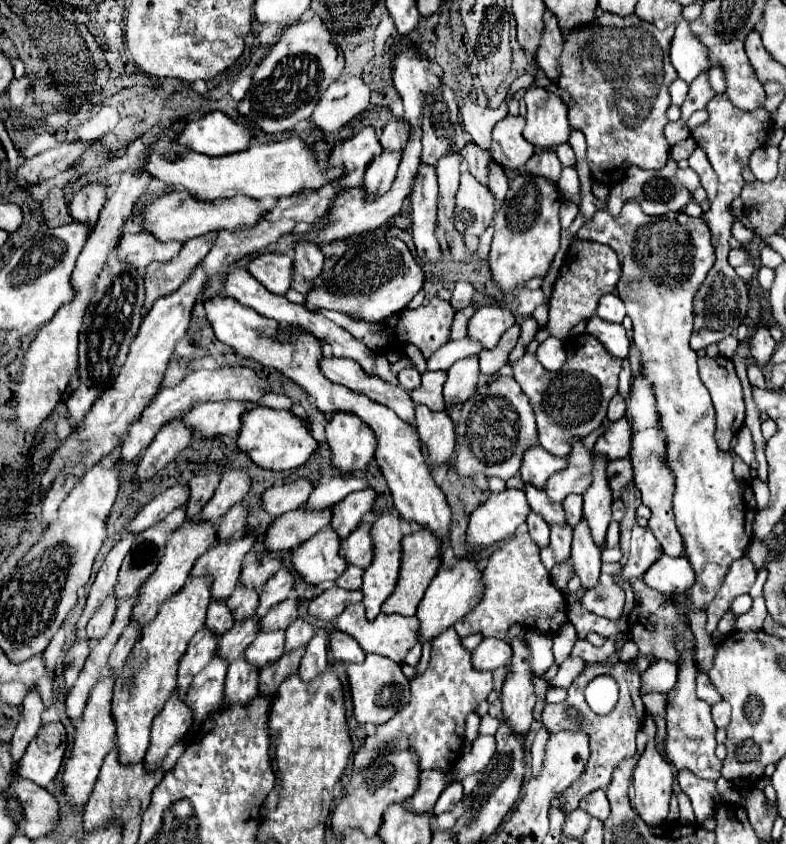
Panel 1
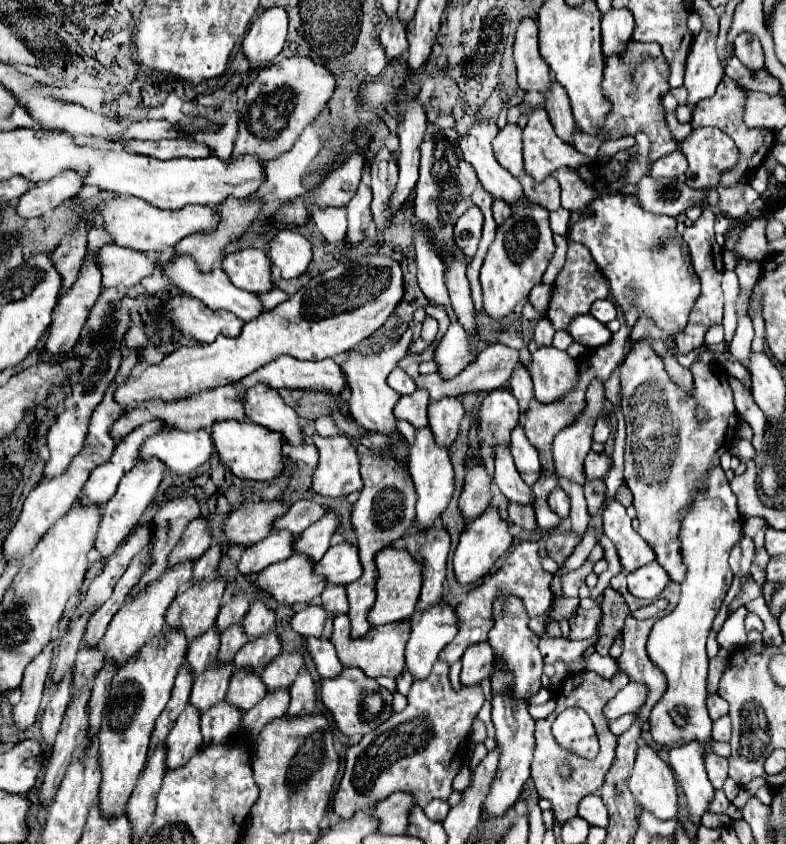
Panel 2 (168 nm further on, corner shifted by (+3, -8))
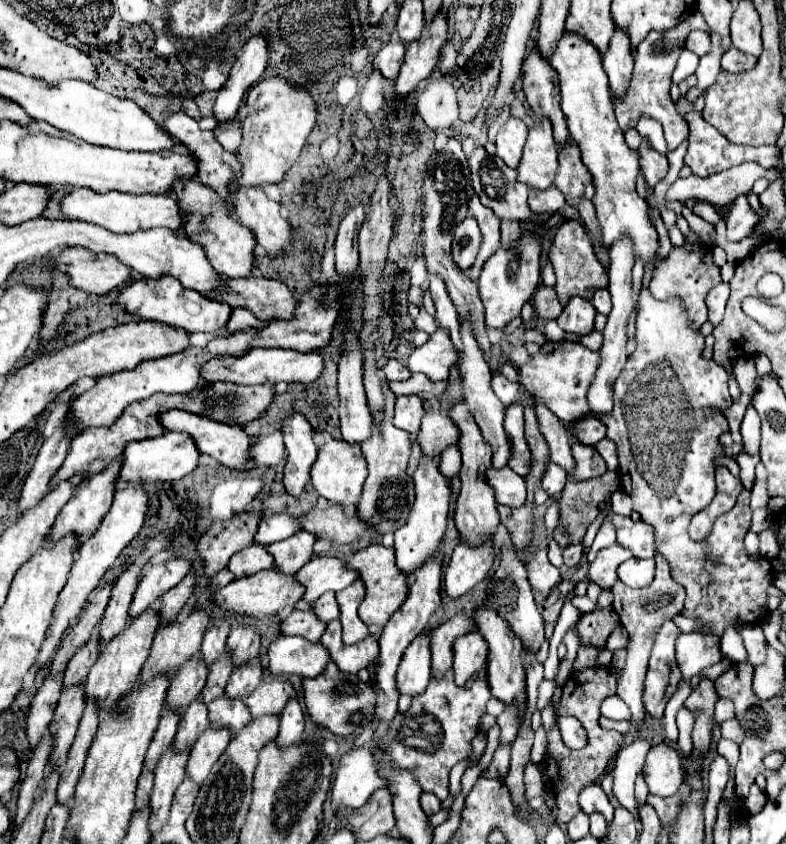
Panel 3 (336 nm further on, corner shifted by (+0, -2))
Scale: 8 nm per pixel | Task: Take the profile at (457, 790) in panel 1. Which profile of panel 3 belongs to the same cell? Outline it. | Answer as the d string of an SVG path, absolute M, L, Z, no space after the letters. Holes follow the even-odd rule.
M423 793L421 795L421 807L423 807L423 811L427 815L433 815L433 813L437 813L441 809L441 801L431 793Z

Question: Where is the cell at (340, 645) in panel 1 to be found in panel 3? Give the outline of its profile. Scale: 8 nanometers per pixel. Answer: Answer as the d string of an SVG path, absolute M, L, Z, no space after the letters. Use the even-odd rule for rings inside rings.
M279 637L269 647L269 669L275 675L315 677L321 675L331 661L331 655L321 643L311 643L305 637Z

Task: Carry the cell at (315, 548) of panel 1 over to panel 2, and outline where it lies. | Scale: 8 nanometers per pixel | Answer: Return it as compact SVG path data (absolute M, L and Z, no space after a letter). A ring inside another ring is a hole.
M298 553L264 569L252 585L278 603L290 607L304 605L310 603L310 599L318 597L326 587L324 577L314 575L312 567L314 563L306 555Z

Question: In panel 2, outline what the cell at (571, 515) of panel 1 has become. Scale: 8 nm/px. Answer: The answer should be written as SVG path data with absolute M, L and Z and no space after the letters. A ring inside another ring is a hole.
M554 487L554 489L550 491L550 495L548 495L548 505L550 505L550 509L552 509L560 519L568 517L568 513L570 513L568 495L566 495L560 487Z

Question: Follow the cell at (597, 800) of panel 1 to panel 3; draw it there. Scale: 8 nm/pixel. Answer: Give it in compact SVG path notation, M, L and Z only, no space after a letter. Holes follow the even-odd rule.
M591 783L591 785L583 787L583 791L579 793L579 805L587 815L601 813L601 815L605 815L607 821L613 819L613 805L599 783Z

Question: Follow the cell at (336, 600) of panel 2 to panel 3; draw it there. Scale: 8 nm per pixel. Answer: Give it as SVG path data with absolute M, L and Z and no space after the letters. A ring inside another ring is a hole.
M327 591L327 595L321 595L315 603L313 603L313 611L315 615L319 615L319 619L323 619L325 623L329 623L331 619L339 617L339 603L335 599L335 593Z

